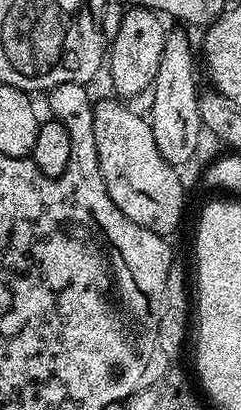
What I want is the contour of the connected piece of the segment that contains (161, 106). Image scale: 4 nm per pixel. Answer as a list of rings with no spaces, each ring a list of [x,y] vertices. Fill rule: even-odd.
[[[174,29],[168,31],[168,40],[162,49],[162,61],[158,61],[158,73],[156,82],[150,88],[152,95],[152,115],[150,122],[152,132],[154,133],[154,145],[158,145],[158,153],[162,155],[166,162],[171,163],[173,167],[183,168],[183,163],[188,163],[196,155],[196,150],[200,147],[200,135],[202,128],[200,125],[200,114],[198,113],[198,101],[201,92],[196,91],[196,65],[192,61],[192,43],[188,40],[189,32],[184,29]]]

